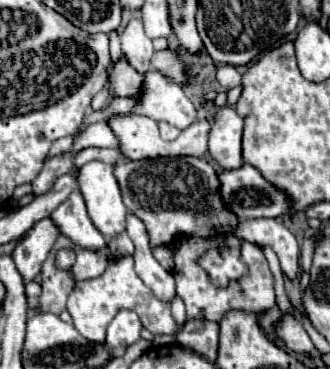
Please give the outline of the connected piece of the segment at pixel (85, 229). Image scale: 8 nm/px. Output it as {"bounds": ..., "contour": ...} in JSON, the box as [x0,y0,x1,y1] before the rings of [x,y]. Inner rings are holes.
{"bounds":[51,191,107,249],"contour":[[[79,191],[71,193],[71,197],[67,197],[67,201],[63,201],[55,213],[51,213],[51,219],[63,231],[63,235],[83,249],[101,249],[107,245],[107,237],[99,233],[99,229],[89,219],[83,195]]]}

